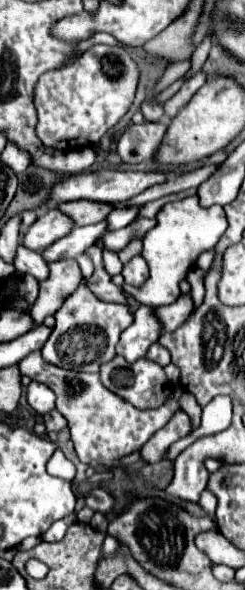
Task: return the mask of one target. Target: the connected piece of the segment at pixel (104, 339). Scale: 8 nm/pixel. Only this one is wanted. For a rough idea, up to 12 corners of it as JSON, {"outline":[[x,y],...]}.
{"outline":[[84,278],[56,310],[46,362],[98,372],[116,356],[128,306],[98,300]]}

